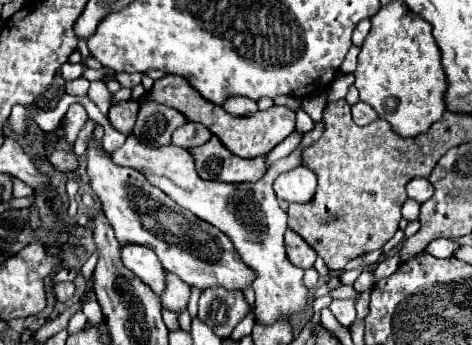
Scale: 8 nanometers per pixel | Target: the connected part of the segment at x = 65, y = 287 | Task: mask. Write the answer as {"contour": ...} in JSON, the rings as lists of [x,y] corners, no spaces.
{"contour":[[[56,283],[54,293],[56,293],[56,299],[66,301],[66,299],[70,299],[74,295],[74,283]]]}

